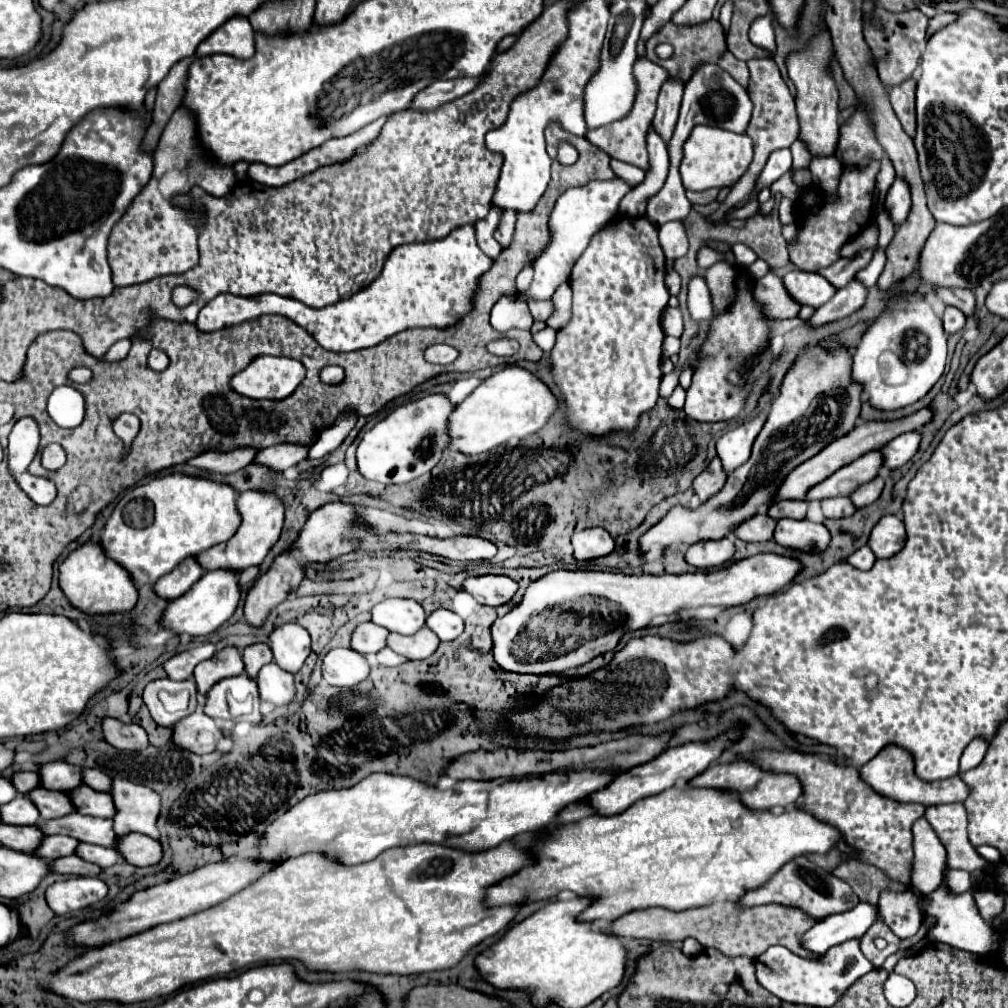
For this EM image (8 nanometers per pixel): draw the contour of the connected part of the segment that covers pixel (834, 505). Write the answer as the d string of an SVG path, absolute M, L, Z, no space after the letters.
M826 498L822 502L822 512L824 518L846 518L852 516L856 512L856 508L852 506L850 498Z

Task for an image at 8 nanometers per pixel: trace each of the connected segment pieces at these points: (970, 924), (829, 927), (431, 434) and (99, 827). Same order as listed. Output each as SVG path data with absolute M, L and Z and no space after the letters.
M942 884L936 892L928 894L928 898L926 898L928 906L924 906L924 912L936 916L936 920L938 920L936 926L928 932L928 940L942 942L942 944L948 944L952 948L966 950L966 952L972 952L972 954L986 956L986 954L990 954L996 948L996 944L994 944L994 930L982 920L982 916L978 912L970 892L972 890L968 890L968 892L960 894L960 896L954 896Z
M858 904L850 912L826 916L802 936L802 946L808 952L822 956L828 948L836 944L842 944L850 938L862 938L870 928L870 924L876 922L876 918L878 910L870 904Z
M444 394L426 396L422 400L398 406L392 414L364 434L356 450L358 472L366 480L382 484L404 484L430 472L438 464L442 450L448 446L446 420L450 412L452 404Z
M72 812L70 816L62 816L58 820L40 820L38 828L44 834L66 834L80 842L102 844L106 848L114 848L118 840L112 830L112 820L82 816L80 812Z

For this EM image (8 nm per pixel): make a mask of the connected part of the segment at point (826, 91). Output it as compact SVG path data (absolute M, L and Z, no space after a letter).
M822 30L812 40L812 46L806 52L790 54L788 74L792 82L796 84L796 114L800 122L800 134L798 140L802 140L812 156L834 156L838 146L838 90L836 82L832 80L832 74L828 70L832 54L832 38L828 30Z

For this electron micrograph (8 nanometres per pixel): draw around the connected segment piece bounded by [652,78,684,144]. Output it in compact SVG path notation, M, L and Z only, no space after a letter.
M668 78L662 84L660 96L658 96L658 110L652 120L652 126L654 130L658 130L658 136L662 136L666 144L674 132L674 124L676 124L680 100L682 100L682 90L684 90L684 84L680 80Z

